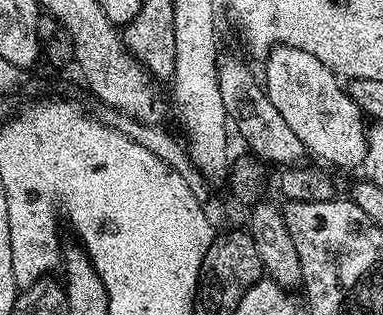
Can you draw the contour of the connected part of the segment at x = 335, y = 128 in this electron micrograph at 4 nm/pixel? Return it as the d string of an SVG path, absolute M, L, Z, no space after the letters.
M277 46L268 52L264 62L263 86L271 97L271 105L279 109L295 137L303 141L306 152L310 156L318 155L322 164L330 163L325 164L330 168L360 168L367 153L367 119L355 105L342 80L318 58L300 49Z

